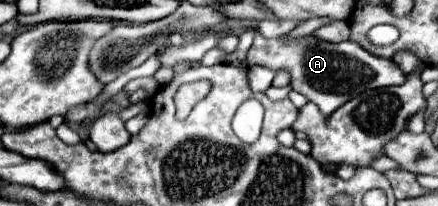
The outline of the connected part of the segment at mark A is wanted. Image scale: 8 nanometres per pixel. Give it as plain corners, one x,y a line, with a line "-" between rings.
255,31
253,45
247,53
249,67
261,65
271,71
289,71
291,75
291,89
305,95
311,103
315,103
323,115
333,113
339,105
345,101
357,97
365,89
379,89
389,85
401,85
405,81
403,71
393,61
385,61
379,57
373,57
365,49
353,43
327,43
321,39
299,37
279,37
279,39
267,39
259,31

